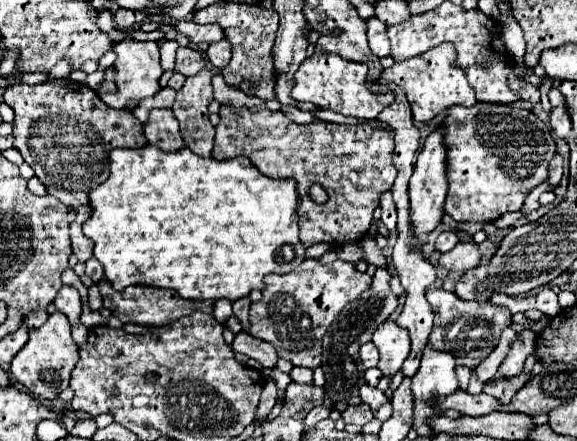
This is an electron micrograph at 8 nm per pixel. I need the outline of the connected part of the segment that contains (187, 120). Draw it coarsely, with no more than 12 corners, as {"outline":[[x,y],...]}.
{"outline":[[210,69],[188,77],[172,105],[186,147],[208,157]]}

